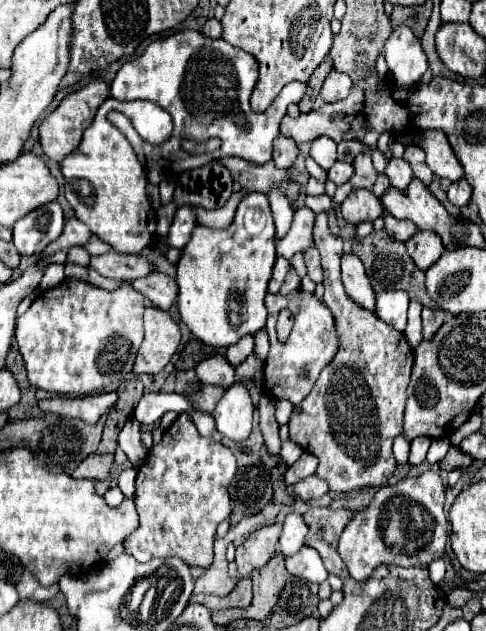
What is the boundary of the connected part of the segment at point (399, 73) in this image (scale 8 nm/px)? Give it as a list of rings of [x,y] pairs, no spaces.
[[[399,25],[393,29],[391,37],[385,43],[383,55],[391,77],[405,87],[421,81],[423,73],[429,67],[427,57],[421,49],[421,41],[407,25]]]

